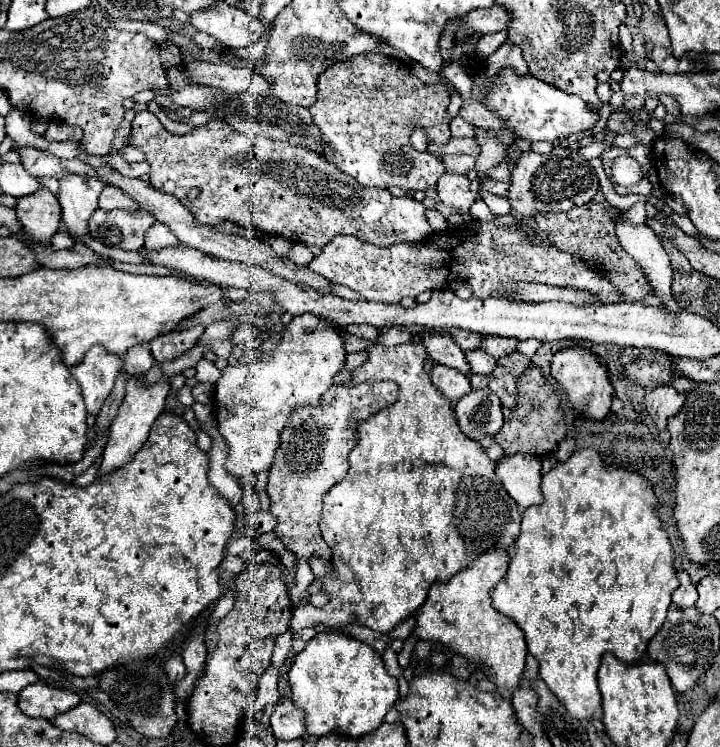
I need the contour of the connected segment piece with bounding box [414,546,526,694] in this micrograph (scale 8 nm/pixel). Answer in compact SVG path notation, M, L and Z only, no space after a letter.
M494 546L492 550L478 554L468 568L460 570L446 584L434 582L426 602L418 610L418 622L414 628L418 638L442 642L456 654L476 662L478 668L482 668L482 672L498 686L500 694L508 694L518 686L526 658L524 632L508 616L494 610L490 600L490 590L506 574L508 560L510 552Z

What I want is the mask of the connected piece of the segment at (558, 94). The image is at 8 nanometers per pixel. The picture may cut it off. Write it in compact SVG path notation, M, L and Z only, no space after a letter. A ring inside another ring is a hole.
M502 68L498 72L494 82L486 86L484 100L488 102L486 104L488 110L498 114L508 130L512 130L514 134L518 134L520 138L524 138L528 142L536 142L536 140L554 142L560 136L578 134L582 130L588 130L598 120L598 114L592 114L588 110L588 104L584 104L584 100L580 100L572 94L566 94L550 84L544 84L530 74L518 76L512 68L508 68L508 70Z

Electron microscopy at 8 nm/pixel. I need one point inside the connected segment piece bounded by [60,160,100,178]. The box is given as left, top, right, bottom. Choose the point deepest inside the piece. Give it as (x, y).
(75, 166)

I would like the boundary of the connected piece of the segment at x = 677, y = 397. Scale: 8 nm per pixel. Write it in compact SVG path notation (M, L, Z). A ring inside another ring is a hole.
M668 384L656 386L654 390L646 392L648 414L652 416L652 420L660 430L666 430L666 420L684 406L684 400L686 400L686 394L678 392Z

